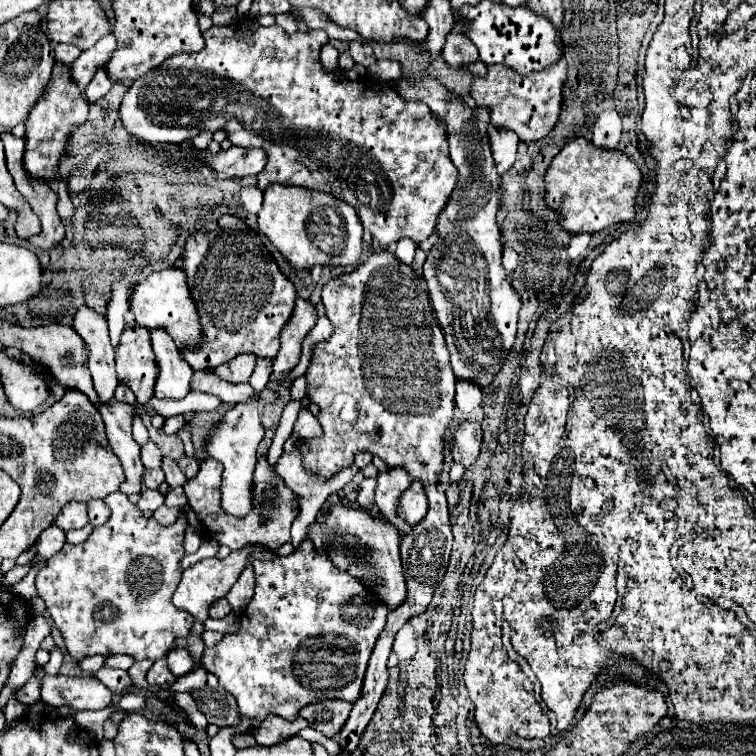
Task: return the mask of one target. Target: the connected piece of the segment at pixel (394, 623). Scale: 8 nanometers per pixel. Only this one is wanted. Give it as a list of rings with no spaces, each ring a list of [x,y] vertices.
[[[391,250],[371,252],[359,268],[329,280],[323,286],[321,300],[335,334],[327,342],[315,346],[305,374],[307,398],[321,410],[317,418],[323,436],[297,440],[303,468],[321,478],[331,478],[341,468],[351,466],[355,454],[371,452],[391,468],[405,468],[411,480],[421,480],[429,498],[425,520],[413,526],[413,532],[401,540],[407,596],[401,606],[389,612],[387,626],[369,660],[361,700],[353,706],[349,724],[339,732],[341,748],[353,752],[387,688],[387,658],[395,634],[409,618],[427,610],[447,570],[453,534],[447,498],[437,492],[437,480],[443,472],[445,430],[453,418],[455,376],[449,364],[443,330],[421,286],[421,278],[411,266],[399,262]]]

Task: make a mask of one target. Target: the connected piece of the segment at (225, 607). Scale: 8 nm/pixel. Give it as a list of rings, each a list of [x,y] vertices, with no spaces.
[[[225,598],[215,600],[215,604],[211,604],[211,608],[209,608],[211,618],[225,618],[227,614],[231,614],[231,606],[229,606],[229,602]]]

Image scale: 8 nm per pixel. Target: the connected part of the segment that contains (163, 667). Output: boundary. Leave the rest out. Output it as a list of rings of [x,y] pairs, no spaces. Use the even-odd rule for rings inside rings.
[[[157,660],[157,664],[153,664],[153,666],[149,668],[149,672],[147,672],[147,682],[149,682],[149,684],[157,684],[157,686],[161,686],[163,690],[167,690],[167,688],[175,682],[173,674],[171,674],[169,668],[167,668],[167,660]]]

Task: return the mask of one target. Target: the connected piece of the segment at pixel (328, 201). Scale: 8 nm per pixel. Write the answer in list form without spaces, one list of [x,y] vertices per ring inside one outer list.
[[[269,184],[265,188],[263,206],[259,210],[259,230],[279,248],[279,252],[287,258],[293,268],[313,268],[313,266],[345,266],[355,264],[361,258],[361,236],[363,226],[355,212],[355,208],[329,192],[309,190],[301,186],[283,186],[283,184]]]

